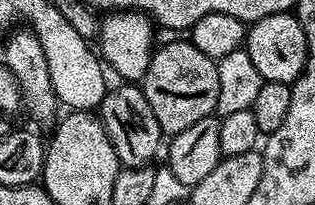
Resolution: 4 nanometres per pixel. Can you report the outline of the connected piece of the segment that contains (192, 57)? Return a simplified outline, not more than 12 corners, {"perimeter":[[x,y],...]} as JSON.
{"perimeter":[[190,41],[154,49],[143,89],[162,135],[210,117],[217,62]]}

